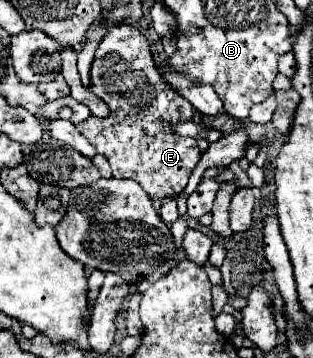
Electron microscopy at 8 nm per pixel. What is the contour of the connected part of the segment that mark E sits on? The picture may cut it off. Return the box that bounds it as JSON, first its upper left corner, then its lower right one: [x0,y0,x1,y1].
[76,25,200,201]

